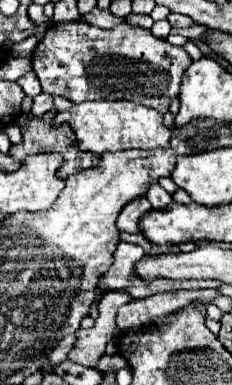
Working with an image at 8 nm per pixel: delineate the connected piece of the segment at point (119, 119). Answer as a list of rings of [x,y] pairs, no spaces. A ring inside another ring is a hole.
[[[80,102],[68,110],[66,122],[76,134],[76,144],[84,152],[104,154],[130,148],[154,150],[170,146],[172,132],[162,124],[162,114],[134,102]]]

